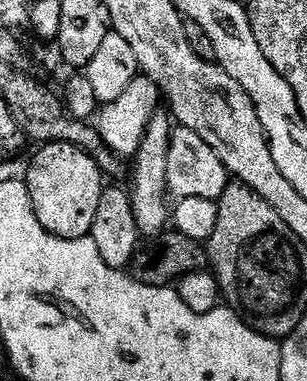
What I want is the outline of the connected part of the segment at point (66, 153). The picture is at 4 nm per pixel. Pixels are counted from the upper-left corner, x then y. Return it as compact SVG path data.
M51 141L39 149L42 150L31 159L30 170L24 174L24 180L40 227L69 241L90 236L104 188L102 170L89 153L72 143Z

